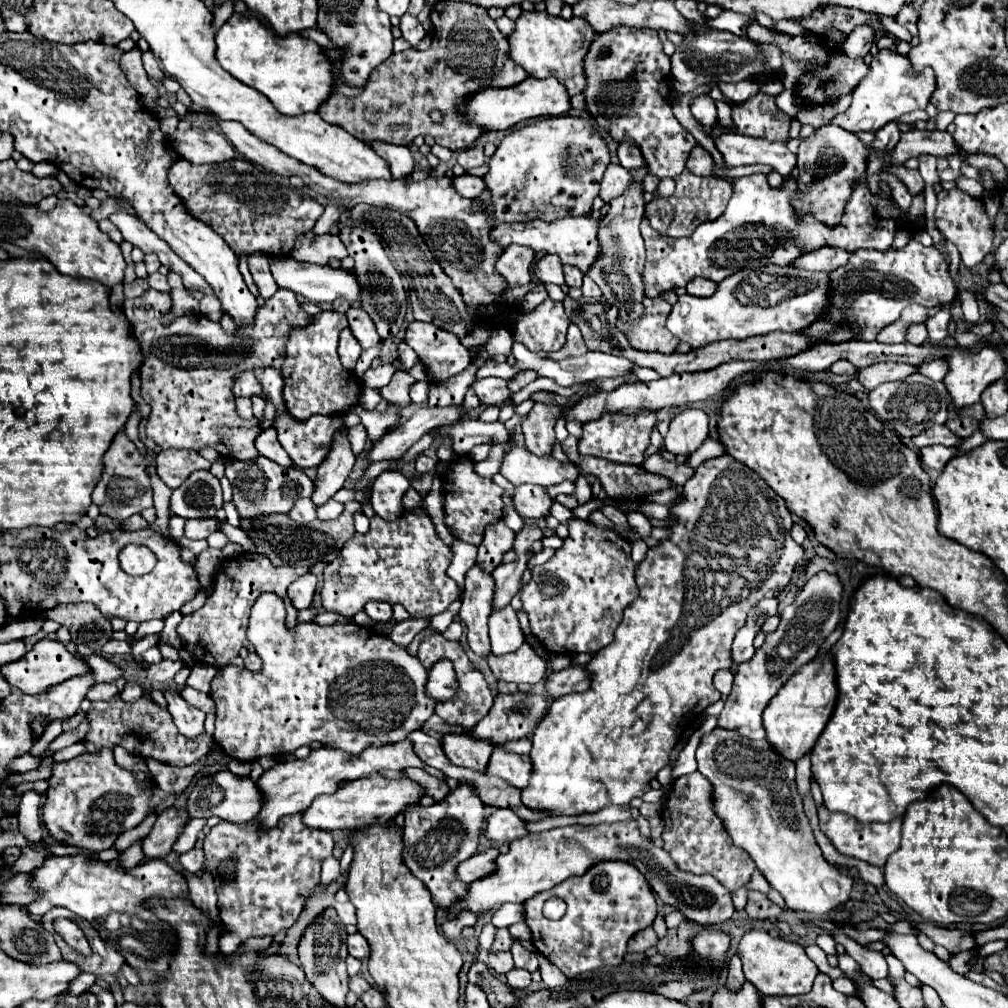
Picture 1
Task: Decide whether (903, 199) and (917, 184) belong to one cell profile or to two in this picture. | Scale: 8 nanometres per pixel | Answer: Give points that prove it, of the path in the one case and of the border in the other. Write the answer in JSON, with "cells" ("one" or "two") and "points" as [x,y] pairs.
{"cells":"two","points":[[881,170],[890,172],[899,178],[900,181],[903,181],[909,189],[910,195],[913,196]]}

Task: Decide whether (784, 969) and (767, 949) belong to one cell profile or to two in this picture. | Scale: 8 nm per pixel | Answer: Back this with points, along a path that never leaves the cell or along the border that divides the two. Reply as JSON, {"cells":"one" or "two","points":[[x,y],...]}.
{"cells":"one","points":[[776,959]]}

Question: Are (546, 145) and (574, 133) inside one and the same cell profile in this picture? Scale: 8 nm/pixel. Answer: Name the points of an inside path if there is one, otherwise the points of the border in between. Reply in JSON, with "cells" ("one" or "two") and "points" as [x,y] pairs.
{"cells":"one","points":[[560,145]]}

